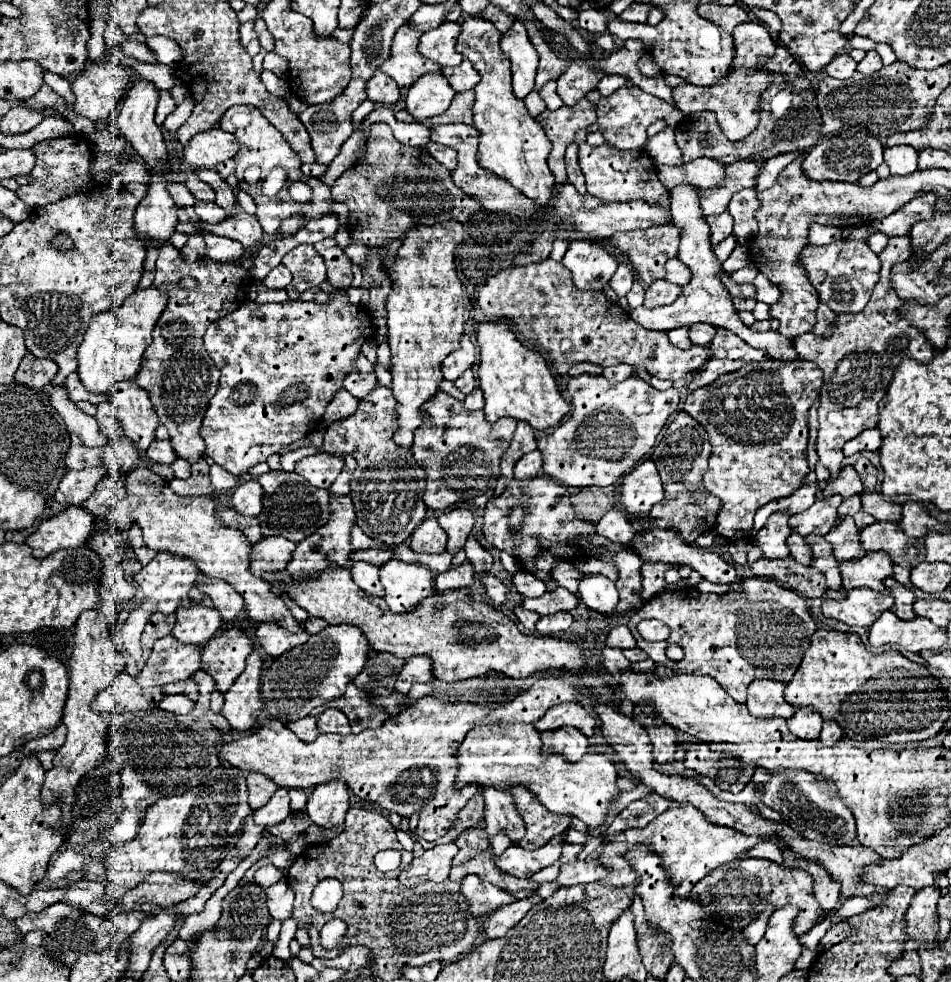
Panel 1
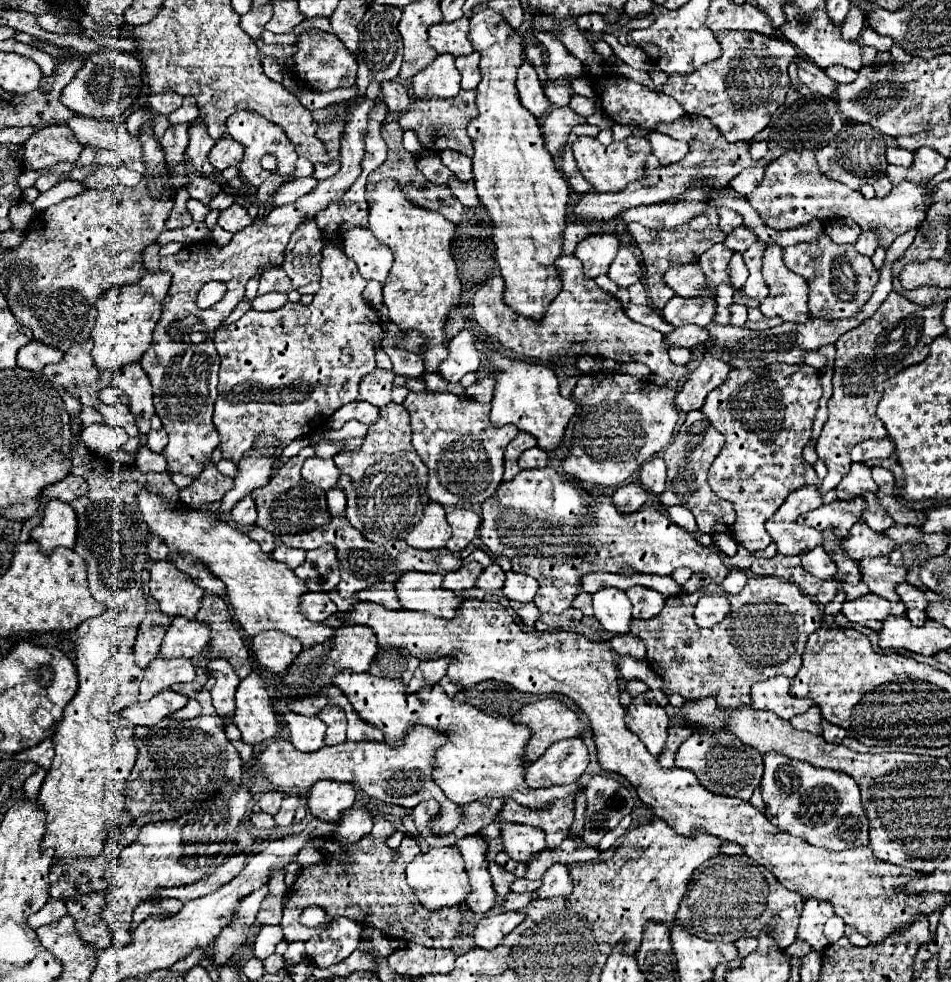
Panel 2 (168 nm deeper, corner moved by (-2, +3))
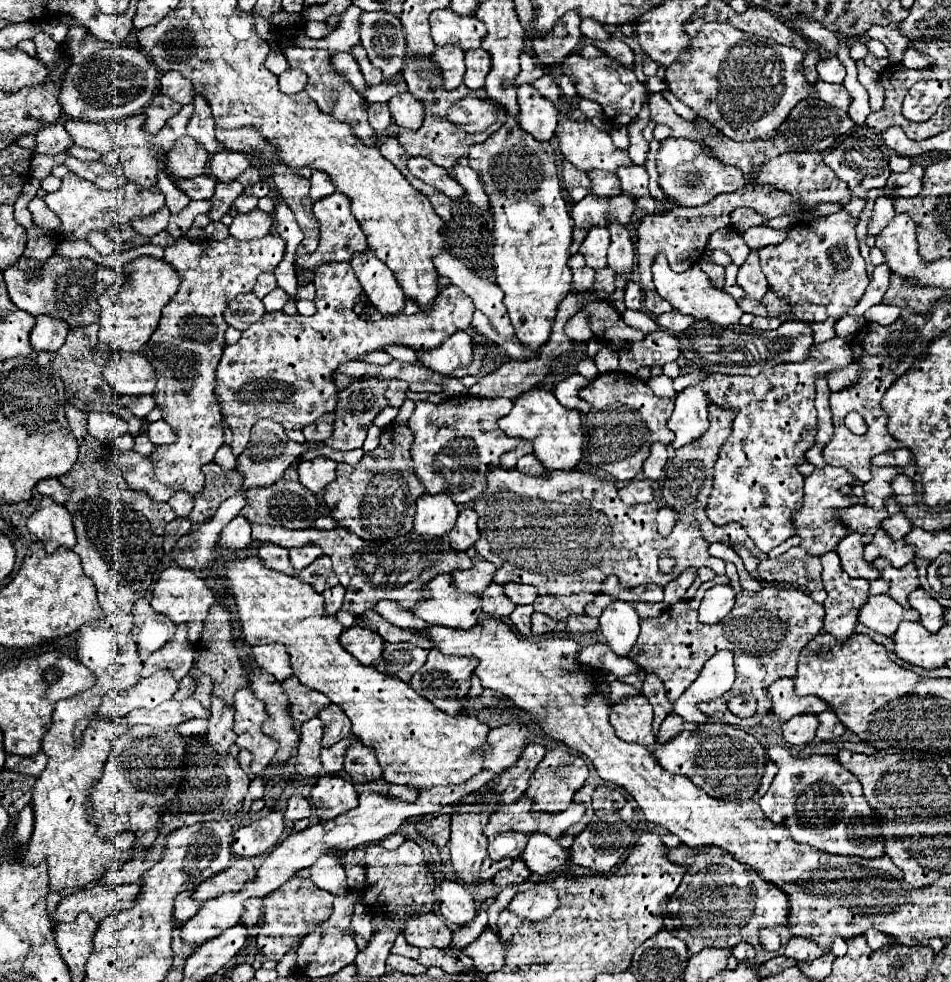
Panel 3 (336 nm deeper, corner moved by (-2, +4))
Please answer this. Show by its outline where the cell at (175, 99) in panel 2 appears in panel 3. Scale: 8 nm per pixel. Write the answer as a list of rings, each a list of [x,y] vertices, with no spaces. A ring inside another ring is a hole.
[[[166,72],[162,76],[160,92],[178,104],[192,104],[192,82],[178,72]]]

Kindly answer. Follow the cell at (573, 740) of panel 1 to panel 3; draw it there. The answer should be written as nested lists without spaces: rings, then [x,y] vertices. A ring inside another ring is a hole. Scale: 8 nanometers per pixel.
[[[554,748],[548,750],[546,756],[540,760],[536,772],[530,778],[530,786],[526,790],[526,796],[532,798],[538,806],[534,806],[532,810],[542,810],[542,812],[560,812],[564,808],[568,808],[566,804],[572,802],[572,796],[578,788],[584,786],[588,778],[588,764],[584,756],[578,754],[570,754],[566,750]]]

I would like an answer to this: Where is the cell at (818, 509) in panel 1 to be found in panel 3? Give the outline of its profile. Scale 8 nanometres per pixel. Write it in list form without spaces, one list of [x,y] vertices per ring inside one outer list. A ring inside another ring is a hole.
[[[856,504],[856,506],[848,506],[848,508],[838,510],[838,516],[840,516],[840,520],[844,520],[844,526],[848,530],[852,530],[852,532],[858,530],[862,534],[864,544],[866,544],[872,538],[872,534],[880,528],[880,522],[888,516],[888,512],[874,510],[864,504]]]

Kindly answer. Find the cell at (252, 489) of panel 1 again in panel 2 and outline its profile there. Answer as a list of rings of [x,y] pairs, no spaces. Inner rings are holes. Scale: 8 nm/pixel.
[[[248,495],[244,501],[240,501],[240,503],[232,509],[230,517],[232,517],[232,521],[236,521],[236,523],[242,525],[242,527],[254,525],[254,521],[256,521],[256,505],[254,505],[252,497]]]

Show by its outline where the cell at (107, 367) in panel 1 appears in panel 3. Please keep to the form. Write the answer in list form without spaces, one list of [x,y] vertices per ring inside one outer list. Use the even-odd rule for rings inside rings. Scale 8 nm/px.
[[[140,256],[122,268],[126,274],[126,284],[110,286],[98,296],[100,304],[100,330],[98,340],[110,346],[116,352],[136,354],[142,352],[144,344],[150,340],[152,332],[158,326],[160,310],[170,302],[180,286],[180,276],[164,260],[152,256]]]

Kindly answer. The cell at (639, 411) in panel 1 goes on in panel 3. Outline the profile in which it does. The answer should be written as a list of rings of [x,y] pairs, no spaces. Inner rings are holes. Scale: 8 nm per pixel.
[[[608,372],[596,376],[592,384],[580,390],[582,400],[592,404],[592,410],[584,414],[584,430],[588,436],[588,462],[592,468],[606,470],[612,480],[626,482],[640,474],[644,460],[648,458],[650,446],[654,442],[670,444],[672,430],[668,430],[666,420],[672,414],[674,400],[658,398],[644,380],[638,376],[628,376],[626,372]],[[602,450],[610,454],[602,458]]]

